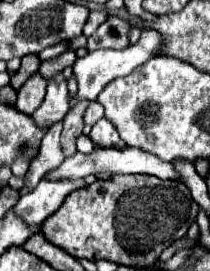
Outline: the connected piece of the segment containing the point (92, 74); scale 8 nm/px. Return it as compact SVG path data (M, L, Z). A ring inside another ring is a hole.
M141 29L141 37L135 45L131 47L125 47L121 51L115 51L115 49L99 49L99 51L91 51L87 57L81 57L75 61L73 65L73 73L77 77L77 83L79 83L79 91L83 93L83 99L81 101L95 101L97 95L101 93L101 89L111 83L113 79L117 77L125 77L129 75L135 67L147 63L149 59L161 55L161 47L165 47L163 39L161 39L161 33L157 33L155 29Z

